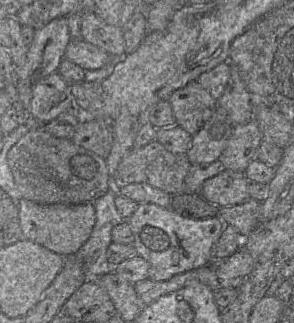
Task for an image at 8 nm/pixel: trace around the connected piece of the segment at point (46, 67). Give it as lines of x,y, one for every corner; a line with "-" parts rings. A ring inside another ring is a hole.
67,17
56,18
34,29
26,60
22,66
16,66
18,78
34,85
56,72
70,40

